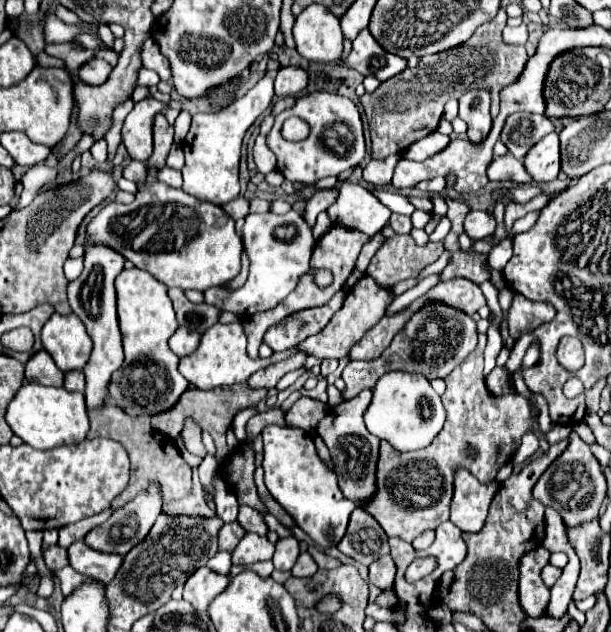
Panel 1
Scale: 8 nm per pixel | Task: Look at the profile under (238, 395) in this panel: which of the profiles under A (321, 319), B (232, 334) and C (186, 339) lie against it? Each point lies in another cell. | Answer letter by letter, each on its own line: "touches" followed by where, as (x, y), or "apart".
A: apart
B: touches (218, 386)
C: apart

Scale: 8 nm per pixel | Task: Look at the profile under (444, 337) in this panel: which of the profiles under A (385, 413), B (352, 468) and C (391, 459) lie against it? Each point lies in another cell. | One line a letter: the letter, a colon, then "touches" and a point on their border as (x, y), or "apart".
A: touches (401, 370)
B: touches (358, 392)
C: touches (465, 359)

